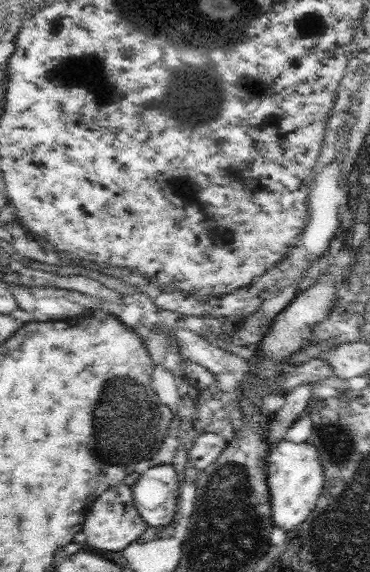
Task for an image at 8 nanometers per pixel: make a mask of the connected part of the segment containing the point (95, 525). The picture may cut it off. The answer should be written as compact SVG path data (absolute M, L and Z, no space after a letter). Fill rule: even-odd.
M122 484L104 491L104 495L100 495L94 501L92 509L86 513L86 523L84 523L88 543L94 545L96 549L106 549L114 553L120 553L130 543L136 542L146 529L148 524L136 509L132 488Z

